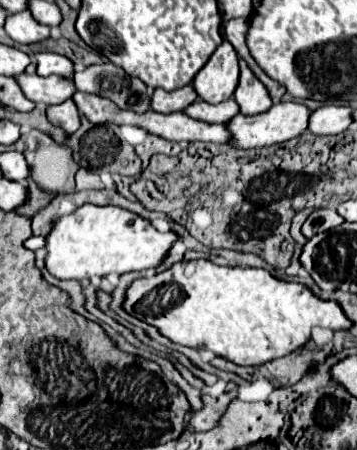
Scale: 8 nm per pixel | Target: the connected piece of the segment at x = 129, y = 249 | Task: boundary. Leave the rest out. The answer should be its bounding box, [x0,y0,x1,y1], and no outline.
[45,205,179,279]

